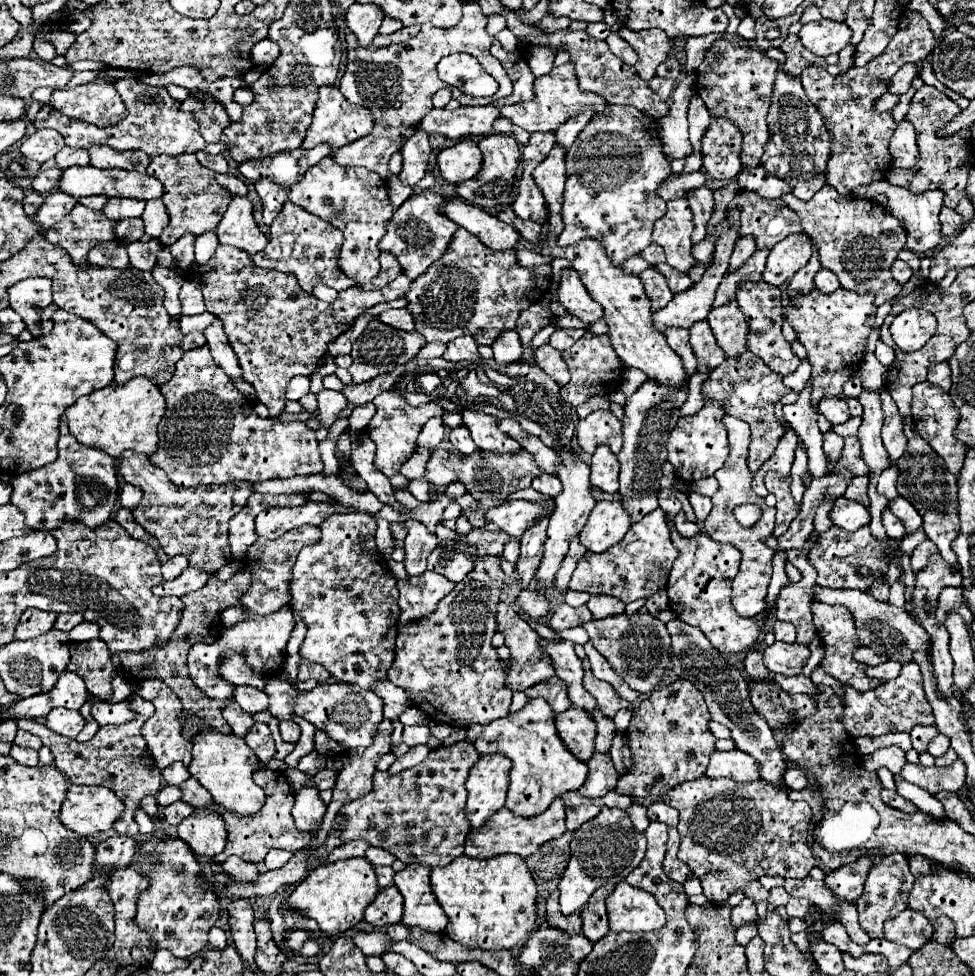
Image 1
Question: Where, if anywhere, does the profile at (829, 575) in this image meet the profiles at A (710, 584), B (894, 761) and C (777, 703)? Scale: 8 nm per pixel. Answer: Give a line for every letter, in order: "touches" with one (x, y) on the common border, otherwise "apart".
A: apart
B: apart
C: apart

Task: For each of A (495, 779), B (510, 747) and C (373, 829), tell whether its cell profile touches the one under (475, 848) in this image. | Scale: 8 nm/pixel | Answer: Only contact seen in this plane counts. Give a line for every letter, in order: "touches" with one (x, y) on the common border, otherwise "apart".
A: touches (488, 818)
B: touches (533, 815)
C: touches (464, 841)

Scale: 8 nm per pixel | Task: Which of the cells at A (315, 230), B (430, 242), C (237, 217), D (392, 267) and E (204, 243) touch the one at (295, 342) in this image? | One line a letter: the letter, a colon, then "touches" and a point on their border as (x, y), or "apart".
A: touches (281, 271)
B: touches (407, 276)
C: touches (237, 248)
D: touches (384, 286)
E: touches (209, 259)

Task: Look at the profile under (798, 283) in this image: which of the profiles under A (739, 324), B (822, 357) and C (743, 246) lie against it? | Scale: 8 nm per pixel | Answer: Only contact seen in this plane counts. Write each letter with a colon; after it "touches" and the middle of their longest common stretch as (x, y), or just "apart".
A: apart
B: touches (801, 294)
C: apart

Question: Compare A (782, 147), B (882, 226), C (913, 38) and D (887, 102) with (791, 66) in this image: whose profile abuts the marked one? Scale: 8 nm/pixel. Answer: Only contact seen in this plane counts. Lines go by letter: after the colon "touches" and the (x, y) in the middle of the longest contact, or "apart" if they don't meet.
A: touches (788, 74)
B: apart
C: touches (812, 65)
D: apart

